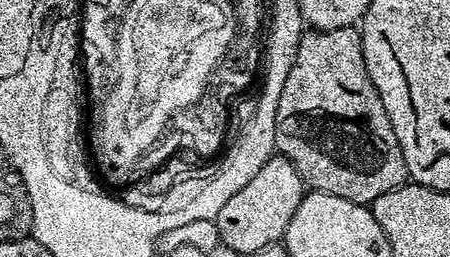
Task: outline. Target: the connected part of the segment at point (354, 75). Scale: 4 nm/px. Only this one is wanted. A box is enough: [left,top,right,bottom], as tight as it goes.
[275,26,408,205]

